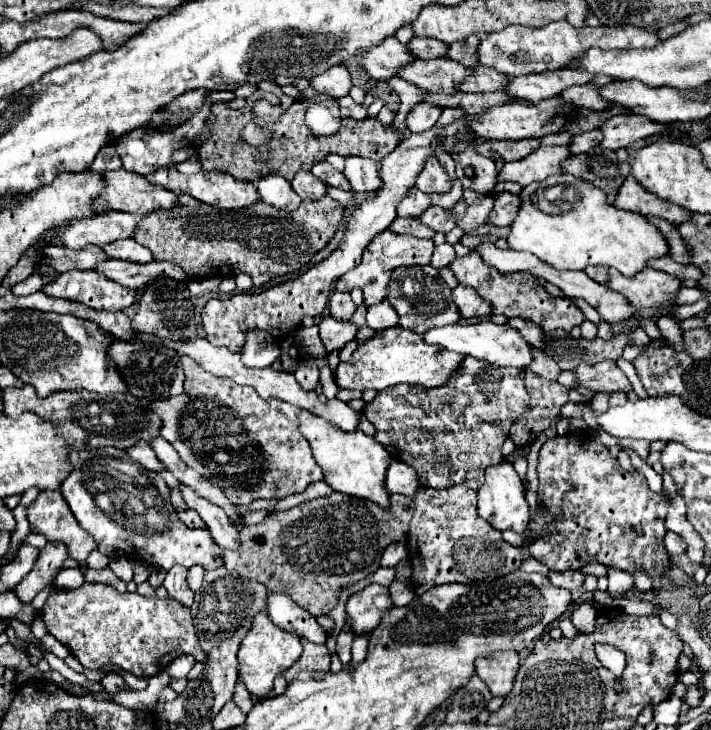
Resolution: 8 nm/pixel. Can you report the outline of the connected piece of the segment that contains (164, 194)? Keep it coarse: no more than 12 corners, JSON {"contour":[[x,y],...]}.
{"contour":[[102,171],[96,213],[146,215],[178,201],[144,175]]}

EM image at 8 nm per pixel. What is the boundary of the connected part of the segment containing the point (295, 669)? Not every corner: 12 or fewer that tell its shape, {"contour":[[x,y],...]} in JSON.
{"contour":[[306,641],[302,657],[284,677],[288,681],[302,671],[330,669],[330,653],[324,645]]}

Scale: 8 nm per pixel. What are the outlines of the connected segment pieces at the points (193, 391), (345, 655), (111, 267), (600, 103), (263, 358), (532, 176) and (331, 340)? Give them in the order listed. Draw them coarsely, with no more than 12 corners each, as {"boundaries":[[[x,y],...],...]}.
{"boundaries":[[[188,355],[152,401],[188,467],[234,505],[320,481],[296,405]],[[342,629],[336,643],[336,653],[342,665],[350,663],[350,629]],[[106,259],[96,267],[110,281],[142,289],[164,275],[186,279],[172,263]],[[572,85],[558,99],[586,109],[606,109],[610,103],[594,85]],[[248,333],[244,365],[266,367],[280,359],[268,333]],[[568,133],[542,137],[530,157],[504,165],[498,183],[524,187],[558,175]],[[336,317],[320,321],[320,339],[328,351],[352,341],[358,327]]]}

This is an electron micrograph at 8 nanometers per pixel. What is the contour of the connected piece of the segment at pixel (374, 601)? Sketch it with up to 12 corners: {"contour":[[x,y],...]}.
{"contour":[[370,583],[346,601],[348,627],[368,635],[392,607],[388,587]]}

